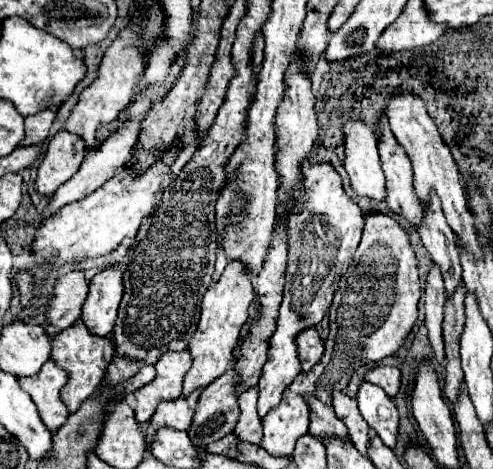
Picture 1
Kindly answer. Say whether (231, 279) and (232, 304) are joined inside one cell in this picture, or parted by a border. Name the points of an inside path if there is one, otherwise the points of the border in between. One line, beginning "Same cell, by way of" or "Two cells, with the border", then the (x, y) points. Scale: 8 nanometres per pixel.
Same cell, by way of (229, 292)

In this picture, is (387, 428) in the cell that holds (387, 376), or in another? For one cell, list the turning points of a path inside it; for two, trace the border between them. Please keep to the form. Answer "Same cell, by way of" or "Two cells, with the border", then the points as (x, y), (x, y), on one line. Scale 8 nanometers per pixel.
Two cells, with the border (365, 380), (368, 380), (370, 383), (373, 383), (378, 387), (381, 387), (386, 392), (386, 395), (388, 395), (388, 397), (393, 398)

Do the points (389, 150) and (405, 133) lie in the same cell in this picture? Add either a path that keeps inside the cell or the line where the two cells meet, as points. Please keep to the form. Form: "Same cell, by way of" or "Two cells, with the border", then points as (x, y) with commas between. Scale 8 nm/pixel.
Two cells, with the border (385, 118), (389, 120), (389, 128), (391, 128), (393, 136), (396, 137), (400, 147), (404, 149), (411, 161), (413, 186), (423, 206)

